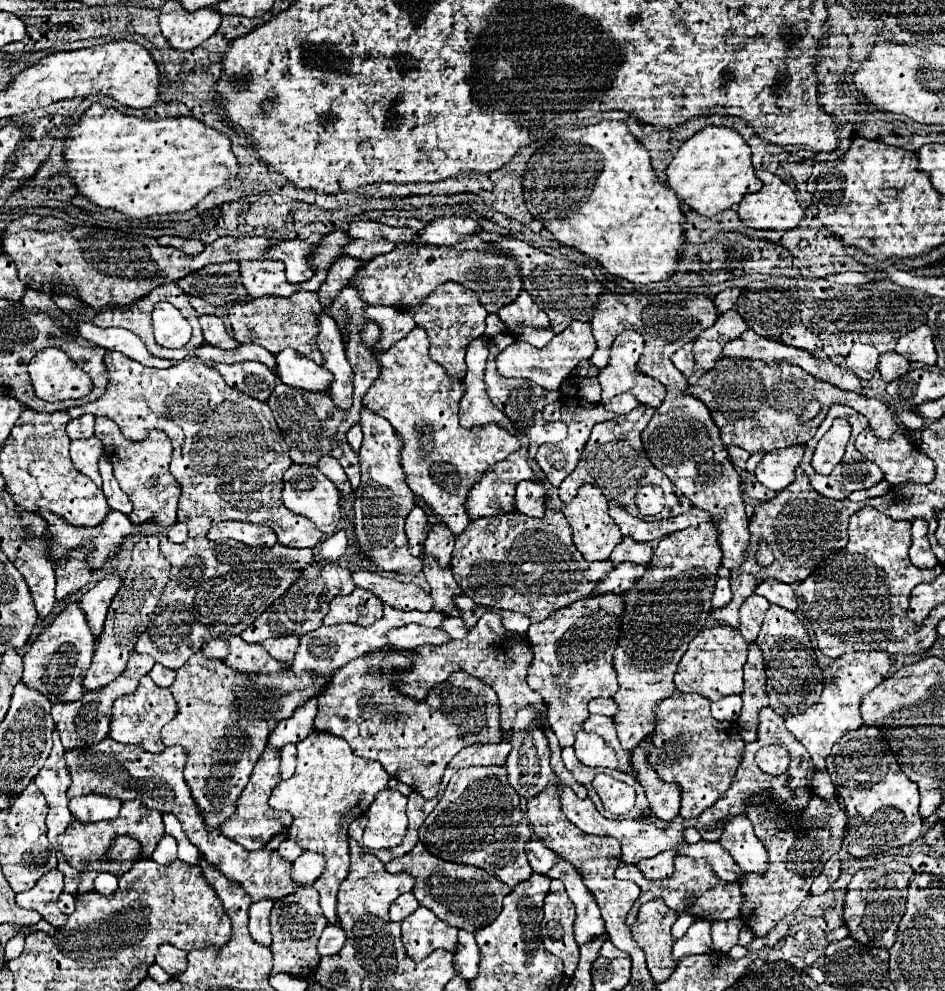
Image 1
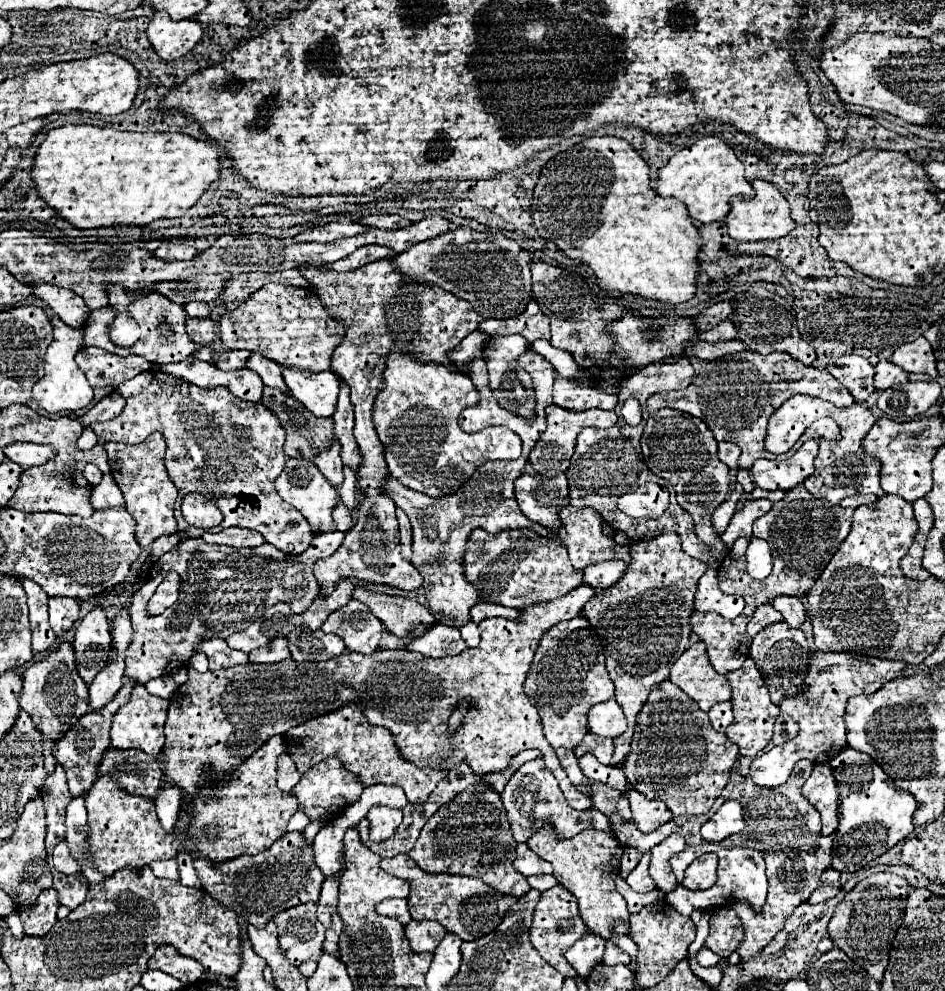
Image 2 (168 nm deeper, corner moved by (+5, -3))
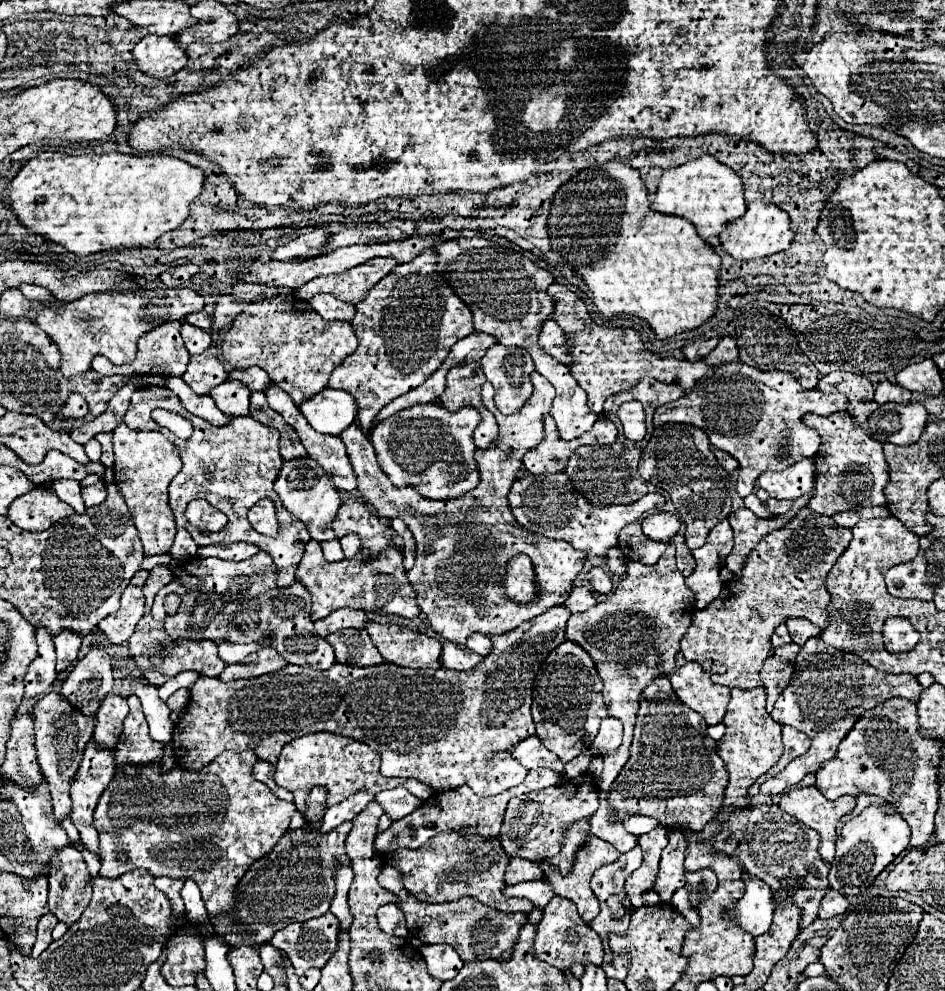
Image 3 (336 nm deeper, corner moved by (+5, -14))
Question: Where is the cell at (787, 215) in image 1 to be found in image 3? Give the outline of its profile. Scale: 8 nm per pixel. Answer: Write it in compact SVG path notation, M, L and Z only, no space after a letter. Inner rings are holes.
M757 200L747 206L747 212L741 218L727 222L725 230L719 234L719 240L723 250L729 252L735 260L753 260L787 250L793 242L793 232L789 230L789 216L785 210L777 208L775 204L763 204Z

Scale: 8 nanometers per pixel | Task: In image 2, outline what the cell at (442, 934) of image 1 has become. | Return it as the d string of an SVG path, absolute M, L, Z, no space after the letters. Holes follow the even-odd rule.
M409 921L405 925L405 937L411 945L413 953L435 951L437 945L443 941L447 929L441 927L437 921Z

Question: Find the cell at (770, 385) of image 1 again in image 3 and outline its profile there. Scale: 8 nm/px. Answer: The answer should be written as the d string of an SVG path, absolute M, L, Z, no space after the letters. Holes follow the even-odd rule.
M733 362L711 370L705 380L677 402L657 408L653 424L685 422L705 430L713 446L739 460L737 492L745 498L755 490L755 482L763 472L785 470L791 464L817 454L821 440L813 428L803 424L805 414L829 416L845 410L845 404L845 394L805 390L787 372L761 372L743 362ZM783 448L787 450L787 458L781 458Z

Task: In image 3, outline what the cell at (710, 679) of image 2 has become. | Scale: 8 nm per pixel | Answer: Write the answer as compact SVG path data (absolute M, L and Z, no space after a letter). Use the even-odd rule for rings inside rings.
M687 662L677 668L669 680L673 692L683 700L683 704L699 712L707 724L719 724L723 720L731 690L713 684L709 674L699 664Z

